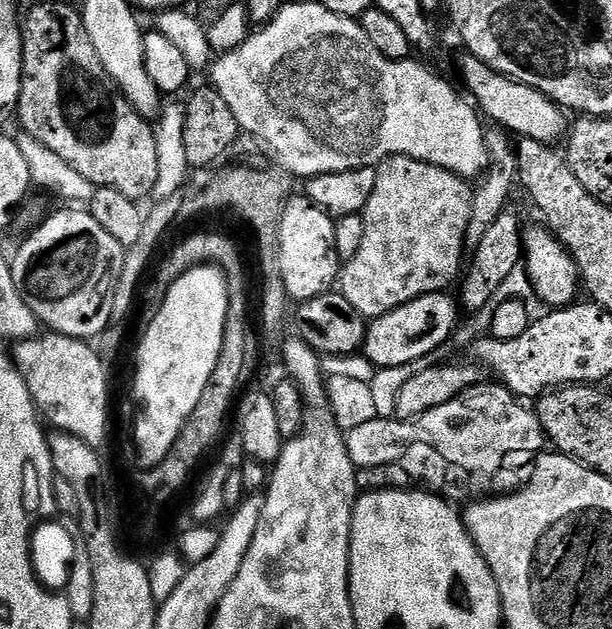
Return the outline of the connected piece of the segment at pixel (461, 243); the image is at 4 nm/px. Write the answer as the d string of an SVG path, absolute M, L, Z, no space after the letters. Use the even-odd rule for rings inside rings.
M386 157L376 170L375 191L371 191L363 214L363 244L355 259L342 264L339 274L340 293L366 319L387 315L387 311L395 311L399 305L428 293L448 290L448 285L458 280L463 269L461 253L466 252L465 232L471 208L470 182L443 167L417 161L414 157Z

